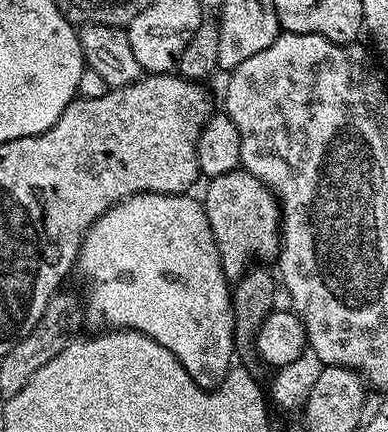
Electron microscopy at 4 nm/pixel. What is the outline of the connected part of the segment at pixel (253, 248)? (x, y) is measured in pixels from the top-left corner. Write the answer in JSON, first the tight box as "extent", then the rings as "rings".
{"extent":[204,170,282,281],"rings":[[[245,170],[220,174],[207,184],[204,207],[227,281],[241,278],[255,262],[273,261],[282,246],[282,206],[273,190]]]}

